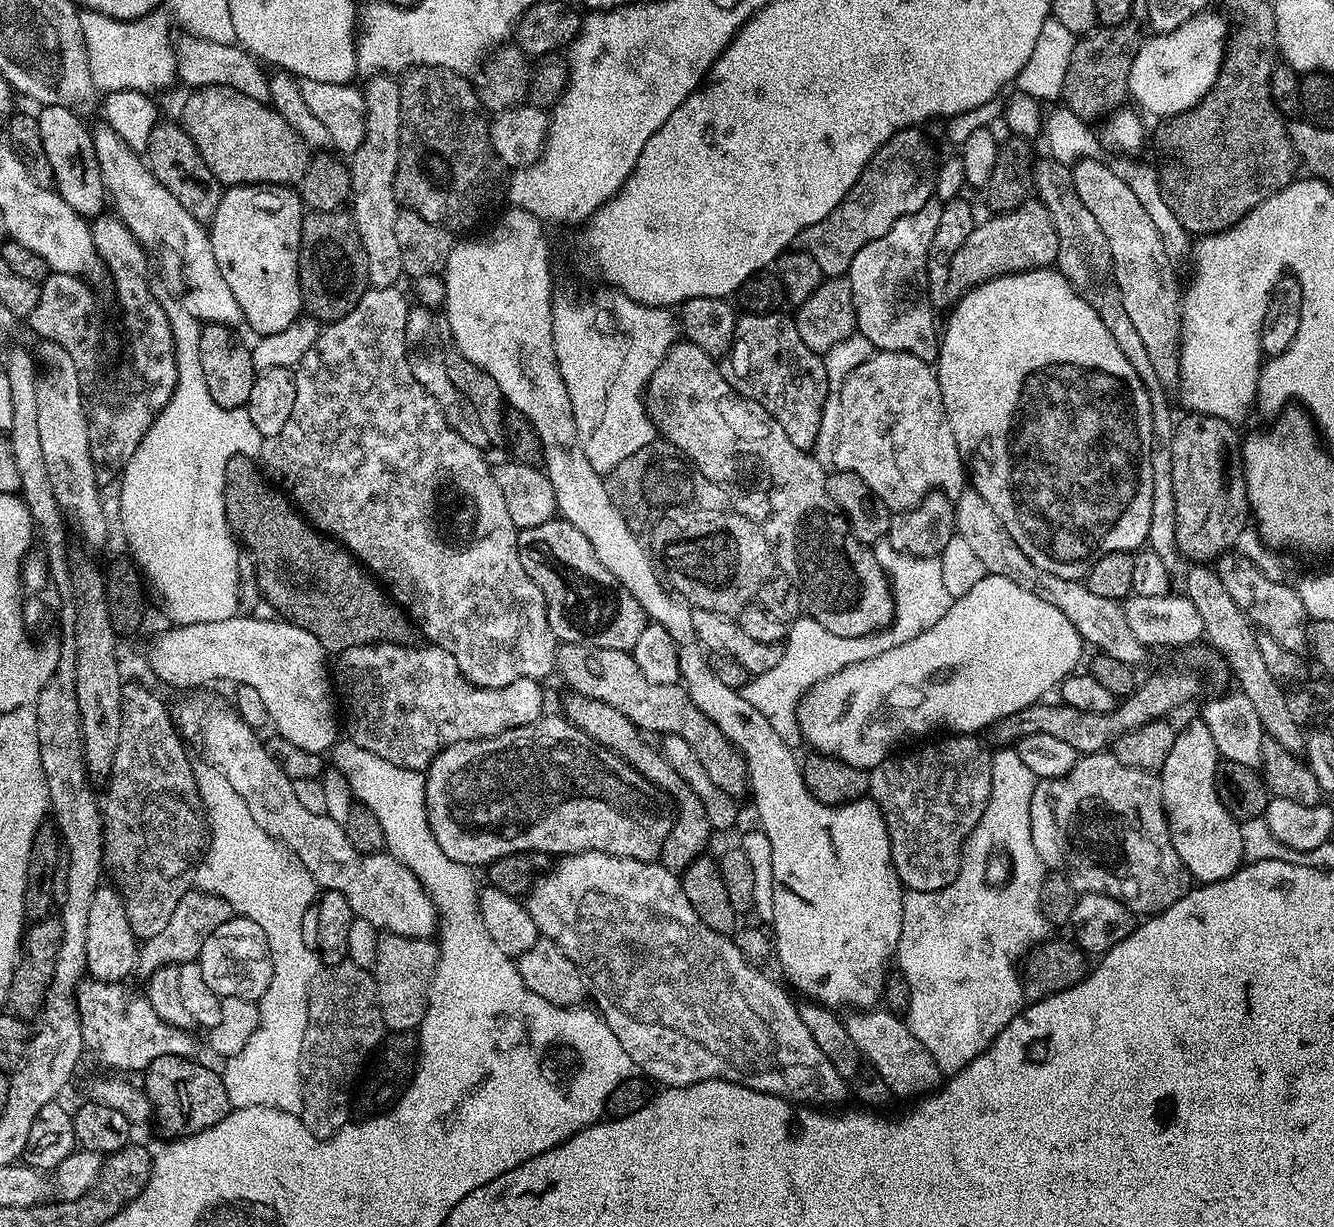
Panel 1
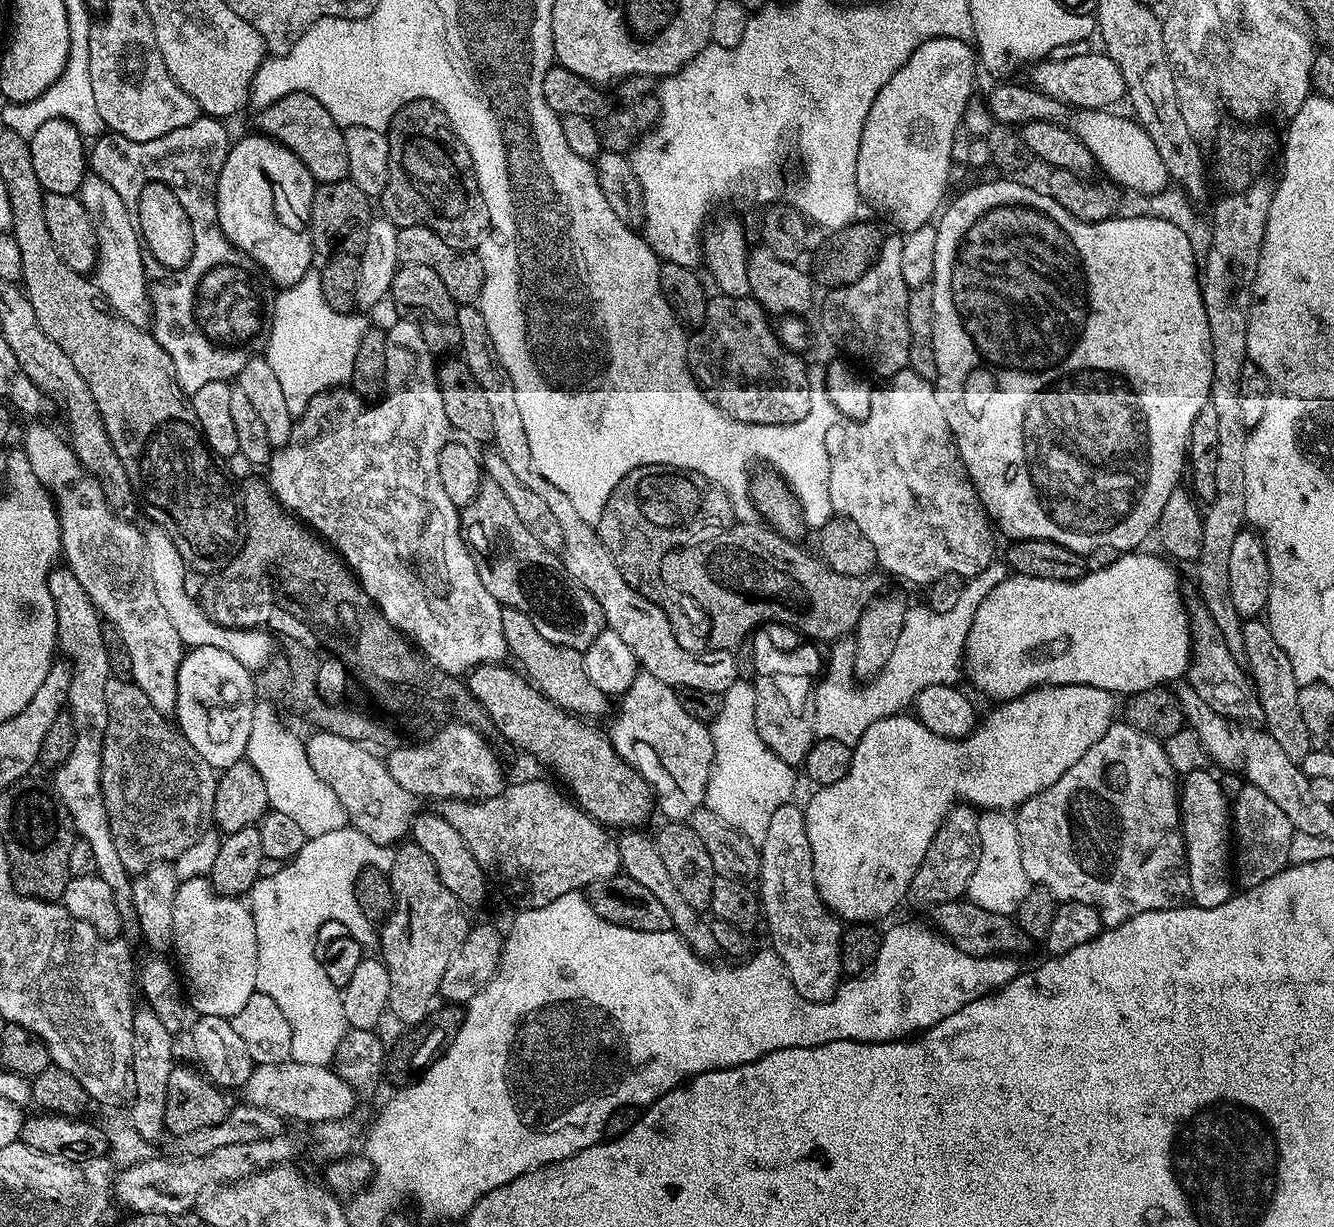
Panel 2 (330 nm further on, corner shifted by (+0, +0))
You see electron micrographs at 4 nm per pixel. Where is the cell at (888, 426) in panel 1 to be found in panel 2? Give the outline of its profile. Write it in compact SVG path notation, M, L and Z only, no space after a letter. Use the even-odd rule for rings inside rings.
M905 370L881 384L884 385L873 391L869 413L864 420L848 424L848 441L831 461L828 497L833 513L854 522L854 526L870 538L877 565L892 576L901 576L921 586L933 584L946 574L965 578L977 576L994 563L994 528L958 454L950 426L946 426L933 381Z

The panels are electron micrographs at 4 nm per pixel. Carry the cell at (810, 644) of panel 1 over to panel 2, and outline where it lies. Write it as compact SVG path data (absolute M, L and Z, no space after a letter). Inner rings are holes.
M994 562L986 566L977 576L971 577L965 583L962 594L954 610L936 612L934 609L921 606L909 607L902 634L898 634L898 646L894 646L894 654L890 654L890 662L876 677L867 681L860 688L854 685L852 670L851 647L840 642L832 652L832 665L828 668L828 677L820 684L816 692L816 716L814 715L814 732L817 737L847 741L848 735L874 726L887 716L894 716L905 711L904 708L915 701L916 695L926 686L935 684L955 685L956 679L961 679L962 665L968 647L970 626L974 622L974 614L978 614L978 606L982 606L982 598L994 590L1007 576L1010 569L1007 563Z

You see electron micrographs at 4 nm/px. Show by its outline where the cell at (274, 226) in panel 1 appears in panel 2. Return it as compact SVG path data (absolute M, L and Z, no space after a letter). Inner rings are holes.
M263 134L244 136L233 143L216 183L216 209L222 234L255 262L281 289L298 282L313 267L312 199L318 187L310 170L286 146Z

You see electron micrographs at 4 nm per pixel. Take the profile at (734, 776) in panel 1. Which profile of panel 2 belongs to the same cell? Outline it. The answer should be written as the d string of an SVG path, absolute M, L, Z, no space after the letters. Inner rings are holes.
M502 607L502 634L506 638L511 659L517 660L515 663L522 669L523 675L536 685L536 689L546 699L553 700L564 711L581 718L609 715L610 698L605 692L598 690L598 686L594 686L590 678L586 678L584 658L577 649L546 642L546 638L542 638L542 634L536 629L534 622L530 622L527 614L513 608Z

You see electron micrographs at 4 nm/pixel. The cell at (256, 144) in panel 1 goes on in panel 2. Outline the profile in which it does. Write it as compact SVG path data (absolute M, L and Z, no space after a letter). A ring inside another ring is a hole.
M305 92L286 94L286 98L278 98L278 102L259 109L255 115L256 124L260 127L257 129L289 148L306 166L306 170L310 170L317 185L348 179L350 161L346 159L344 129L334 122L334 118L330 118L330 110L326 110L318 98Z

